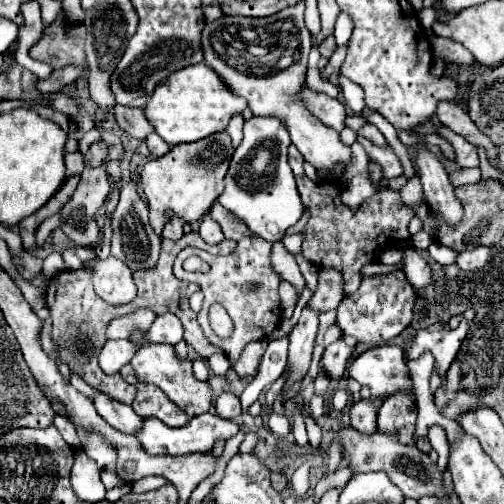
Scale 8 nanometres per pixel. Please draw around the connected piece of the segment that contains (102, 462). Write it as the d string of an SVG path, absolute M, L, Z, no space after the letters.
M84 434L84 452L98 464L102 484L108 490L124 482L116 474L116 448L112 448L100 434Z

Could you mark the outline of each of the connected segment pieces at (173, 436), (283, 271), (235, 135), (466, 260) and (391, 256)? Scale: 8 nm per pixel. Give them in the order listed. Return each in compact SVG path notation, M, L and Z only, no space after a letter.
M206 412L206 414L200 414L200 416L194 416L186 426L182 428L170 428L166 426L164 422L156 420L156 418L144 418L144 428L136 434L136 438L142 442L142 448L148 452L148 454L170 454L170 456L182 456L182 454L194 454L194 452L200 452L200 454L208 454L212 452L216 440L230 440L232 436L236 436L238 432L238 424L232 422L232 420L226 420L226 418L220 418L218 414L212 414L212 412Z
M276 242L272 246L271 265L276 268L276 274L280 274L280 280L290 282L298 292L304 288L304 276L296 264L296 258L286 250L283 242Z
M234 116L232 120L230 120L230 126L228 126L228 134L230 134L230 138L232 138L232 146L236 146L236 144L240 144L242 142L242 124L244 124L244 118L242 116Z
M476 246L474 250L470 252L462 252L458 256L458 266L460 270L476 270L476 268L482 268L488 260L488 248L486 246Z
M388 248L380 255L380 262L385 265L395 265L402 260L402 250L398 248Z

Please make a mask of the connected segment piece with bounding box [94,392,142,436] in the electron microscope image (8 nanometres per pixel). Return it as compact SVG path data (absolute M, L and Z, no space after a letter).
M96 392L94 396L94 406L98 410L98 414L116 430L120 430L122 434L136 434L138 428L142 426L142 418L126 404L120 404L112 398L106 398L106 394Z

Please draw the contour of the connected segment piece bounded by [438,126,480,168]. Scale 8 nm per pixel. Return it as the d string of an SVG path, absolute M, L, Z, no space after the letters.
M440 126L440 128L438 128L438 134L444 136L444 138L454 146L456 164L458 164L458 166L462 166L462 168L476 168L476 166L480 164L478 152L476 152L476 148L474 148L468 140L464 140L464 138L458 136L456 132L448 130L446 126Z

